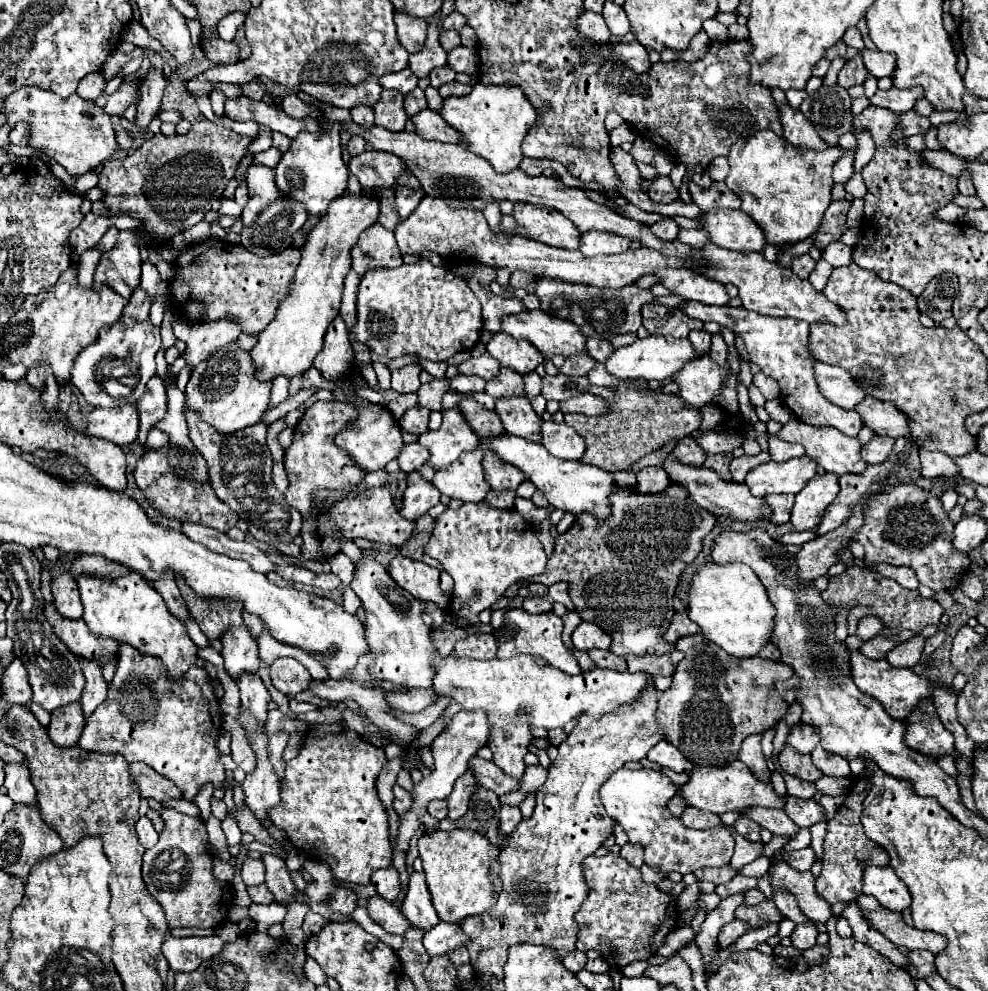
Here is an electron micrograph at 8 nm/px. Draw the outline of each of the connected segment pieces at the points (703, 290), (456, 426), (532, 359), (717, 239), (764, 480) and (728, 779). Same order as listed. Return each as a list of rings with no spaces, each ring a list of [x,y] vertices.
[[[665,268],[665,272],[657,274],[661,284],[669,288],[671,292],[695,300],[701,304],[715,304],[723,306],[729,304],[729,294],[725,292],[725,286],[717,280],[711,280],[699,272],[685,270],[685,268]]]
[[[459,406],[443,410],[443,424],[435,432],[425,432],[419,436],[419,442],[431,450],[429,464],[439,468],[449,466],[463,450],[473,450],[481,444],[479,436],[471,430],[469,422],[461,414]]]
[[[499,332],[491,338],[491,342],[487,344],[487,352],[497,358],[505,368],[511,368],[519,374],[533,372],[545,360],[541,352],[533,348],[533,344],[523,338],[513,338],[505,332]]]
[[[741,210],[707,212],[701,214],[701,220],[705,222],[705,230],[711,234],[711,240],[721,248],[737,252],[763,252],[767,246],[759,224]]]
[[[809,456],[791,458],[787,462],[767,462],[745,478],[751,494],[765,498],[769,494],[797,494],[817,472],[817,462]]]
[[[733,760],[731,764],[725,766],[695,766],[689,782],[681,788],[681,792],[687,806],[695,806],[713,814],[723,814],[729,810],[743,814],[753,806],[783,808],[787,800],[787,796],[775,794],[771,782],[763,782],[757,776],[753,776],[751,770],[741,760]]]

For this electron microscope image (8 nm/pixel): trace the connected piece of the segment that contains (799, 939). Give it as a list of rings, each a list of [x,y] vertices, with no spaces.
[[[805,922],[805,924],[799,924],[795,926],[793,934],[791,934],[791,944],[803,952],[807,948],[813,948],[815,946],[815,938],[817,938],[817,928],[813,922]]]

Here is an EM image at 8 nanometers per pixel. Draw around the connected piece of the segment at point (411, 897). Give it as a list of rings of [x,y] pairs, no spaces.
[[[413,872],[409,878],[409,890],[403,900],[403,914],[413,926],[423,930],[429,930],[441,922],[431,904],[431,894],[423,872]]]

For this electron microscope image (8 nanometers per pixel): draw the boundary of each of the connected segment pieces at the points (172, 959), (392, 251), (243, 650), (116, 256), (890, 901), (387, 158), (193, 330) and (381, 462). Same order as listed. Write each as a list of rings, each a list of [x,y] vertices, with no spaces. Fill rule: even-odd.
[[[191,936],[191,938],[167,938],[163,942],[163,954],[175,972],[193,972],[203,960],[221,952],[223,940],[219,936]]]
[[[379,222],[359,236],[357,244],[351,250],[351,256],[353,270],[359,276],[373,268],[397,268],[403,264],[397,242],[393,240],[393,232],[381,228]]]
[[[231,626],[221,636],[221,656],[225,660],[225,670],[233,680],[241,672],[257,672],[259,668],[259,648],[257,640],[251,636],[247,626]]]
[[[121,230],[117,236],[117,244],[109,252],[103,252],[97,264],[93,288],[101,288],[103,284],[107,284],[109,288],[119,292],[123,298],[129,298],[133,288],[139,286],[139,278],[141,278],[141,256],[139,256],[139,246],[137,246],[137,236],[131,230]]]
[[[869,866],[863,870],[863,894],[873,896],[887,910],[901,912],[911,906],[907,886],[889,866]]]
[[[365,150],[359,156],[353,156],[347,164],[349,172],[357,176],[359,184],[365,190],[377,188],[393,188],[397,182],[397,176],[405,172],[405,164],[391,152],[379,152],[379,150]]]
[[[225,316],[207,324],[193,324],[187,320],[179,320],[173,324],[173,332],[179,340],[187,344],[187,350],[183,352],[187,364],[197,366],[213,348],[221,348],[227,342],[237,340],[241,334],[241,326],[235,318]]]
[[[371,404],[363,410],[359,410],[359,418],[357,422],[347,428],[345,432],[339,432],[335,436],[335,444],[339,448],[345,448],[353,460],[365,470],[365,472],[373,472],[377,468],[383,468],[387,462],[391,462],[399,452],[401,448],[405,446],[403,438],[401,438],[401,426],[399,422],[393,418],[393,414],[389,414],[387,408],[379,406],[379,404]]]

